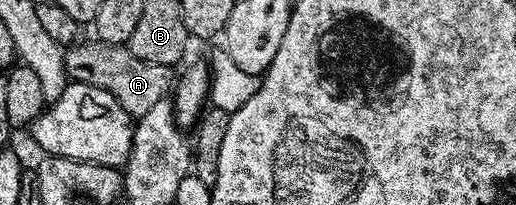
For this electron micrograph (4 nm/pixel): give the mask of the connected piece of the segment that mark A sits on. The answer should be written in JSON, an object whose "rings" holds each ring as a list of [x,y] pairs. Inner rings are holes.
{"rings":[[[90,38],[87,44],[75,43],[65,49],[66,74],[71,81],[100,86],[100,90],[108,90],[124,110],[128,110],[131,118],[148,114],[156,102],[167,99],[176,83],[176,72],[168,65],[156,65],[153,62],[141,61],[120,44],[106,44],[103,40]]]}

